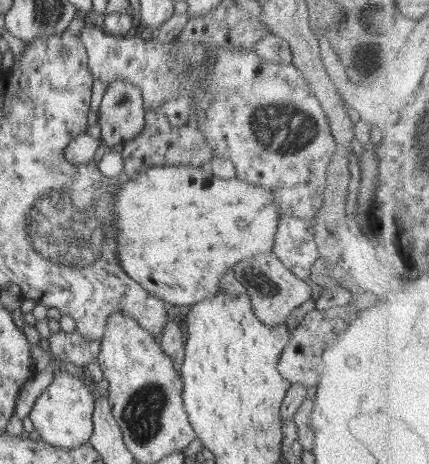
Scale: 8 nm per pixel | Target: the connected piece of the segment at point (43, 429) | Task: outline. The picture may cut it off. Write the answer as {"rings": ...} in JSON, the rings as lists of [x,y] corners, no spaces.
{"rings":[[[57,371],[50,384],[35,400],[30,411],[30,419],[41,439],[55,447],[74,448],[90,441],[94,430],[92,415],[95,400],[85,381],[68,372]]]}

